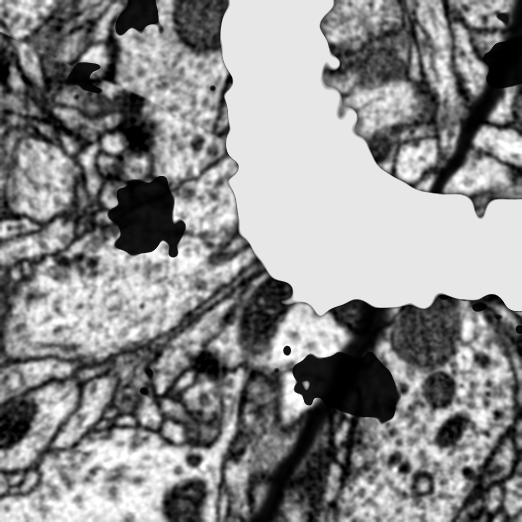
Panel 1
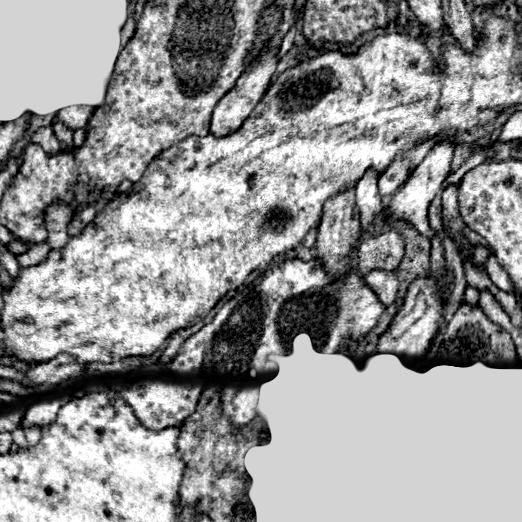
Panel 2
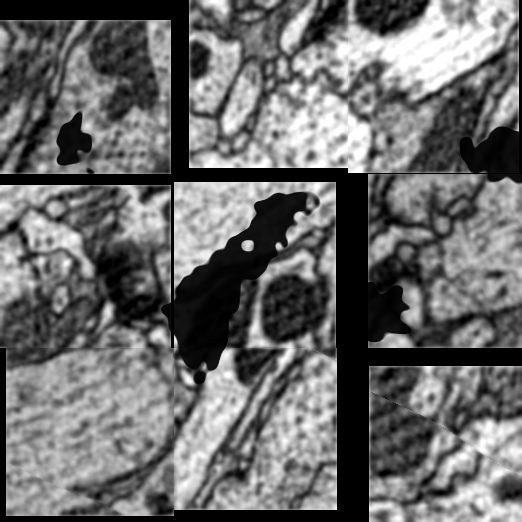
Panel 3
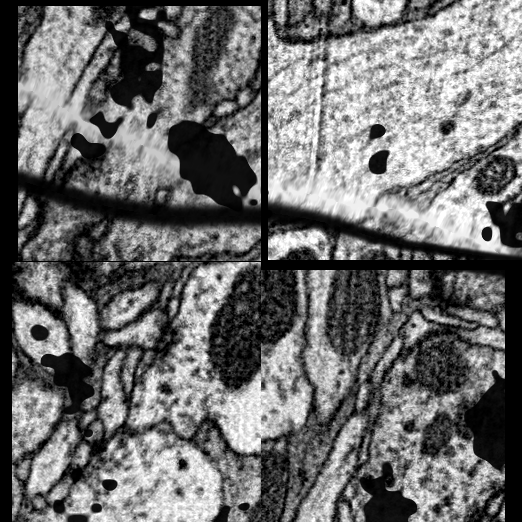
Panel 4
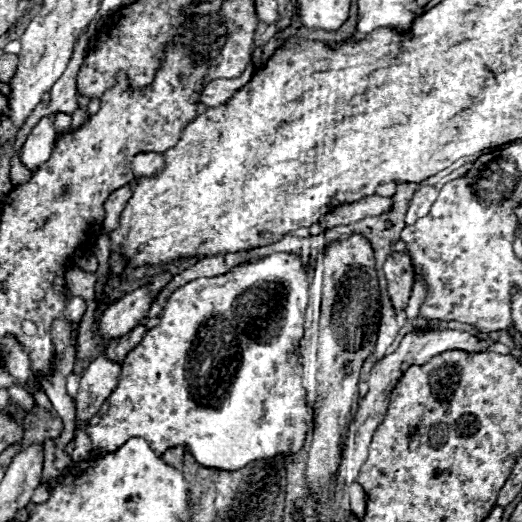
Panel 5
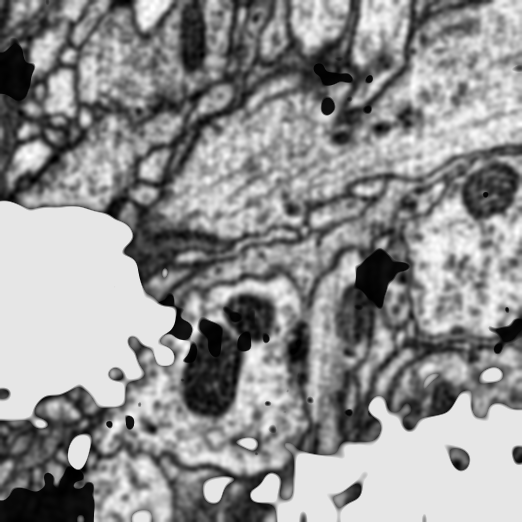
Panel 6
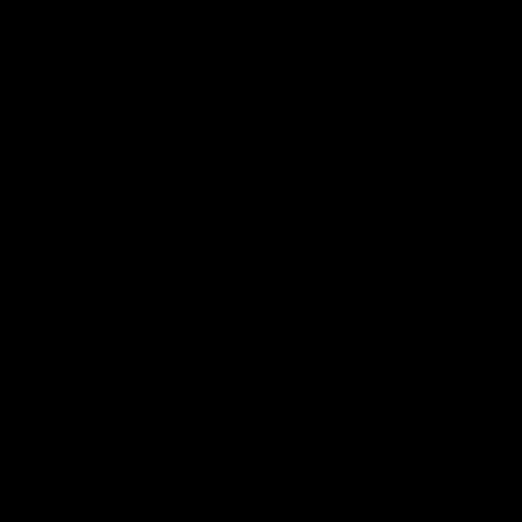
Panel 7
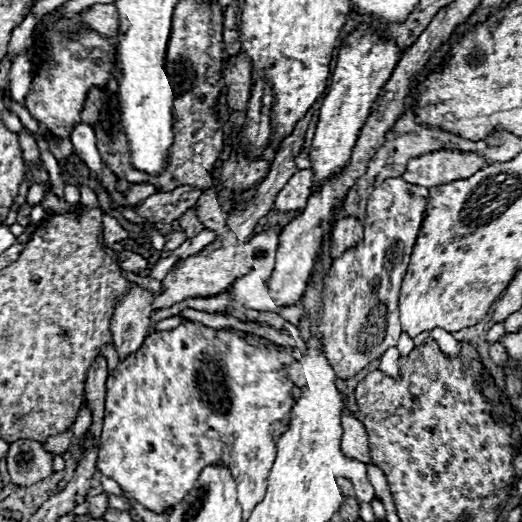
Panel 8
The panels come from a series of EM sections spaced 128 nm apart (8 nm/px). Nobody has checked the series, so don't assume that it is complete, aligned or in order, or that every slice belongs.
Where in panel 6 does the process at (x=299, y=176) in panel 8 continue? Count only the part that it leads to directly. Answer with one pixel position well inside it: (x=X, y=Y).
(x=322, y=218)

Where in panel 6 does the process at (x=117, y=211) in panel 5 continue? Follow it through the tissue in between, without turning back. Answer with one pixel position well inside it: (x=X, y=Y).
(x=145, y=194)

